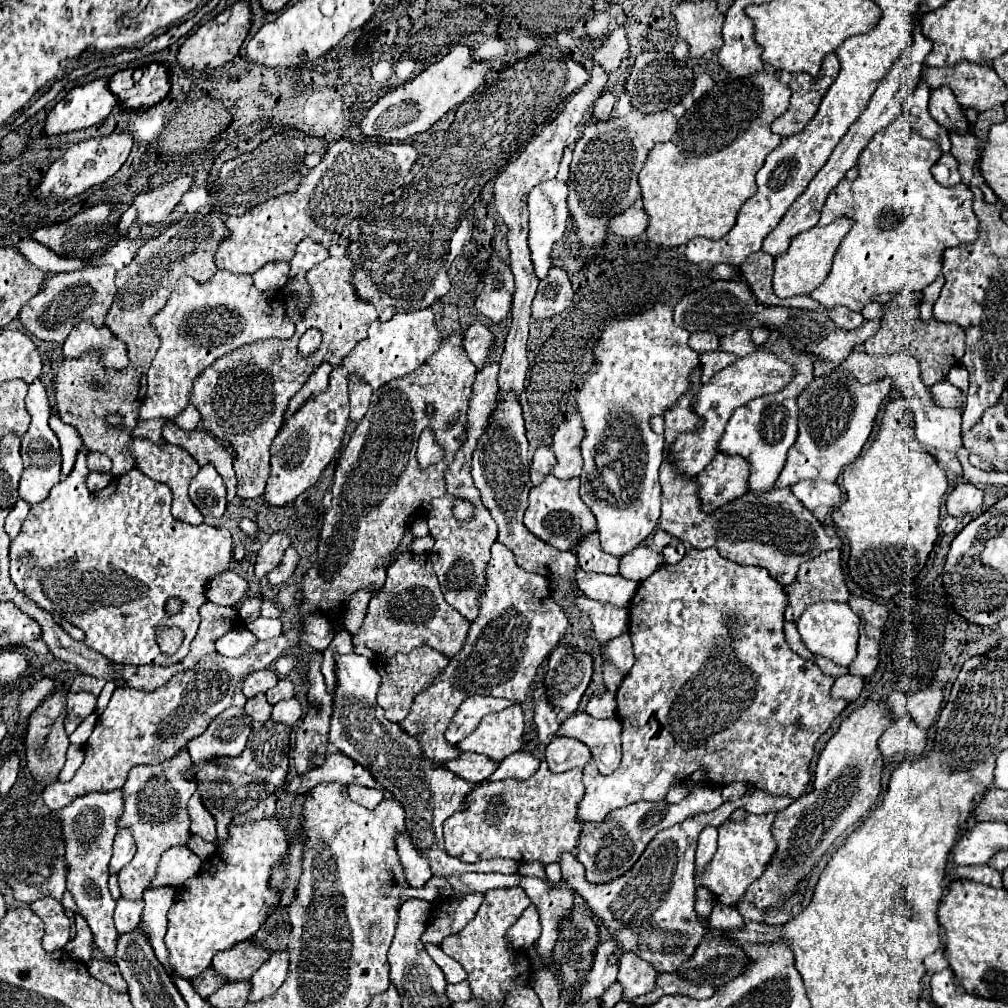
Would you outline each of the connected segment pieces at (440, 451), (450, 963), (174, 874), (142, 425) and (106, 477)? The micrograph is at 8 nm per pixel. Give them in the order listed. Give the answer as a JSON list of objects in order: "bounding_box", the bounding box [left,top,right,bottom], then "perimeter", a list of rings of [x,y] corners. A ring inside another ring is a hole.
[{"bounding_box":[417,429,445,469],"perimeter":[[[423,429],[419,435],[419,447],[417,447],[417,463],[421,469],[427,469],[431,465],[437,465],[445,457],[445,449],[437,443],[433,429]]]},{"bounding_box":[425,945,467,983],"perimeter":[[[427,945],[425,951],[435,959],[435,963],[439,963],[443,967],[449,983],[459,983],[459,981],[467,979],[467,973],[461,969],[461,965],[455,959],[451,959],[449,955],[445,955],[437,945]]]},{"bounding_box":[151,847,201,887],"perimeter":[[[171,847],[167,853],[163,853],[159,863],[157,879],[151,883],[151,887],[163,887],[163,885],[181,885],[201,869],[201,859],[189,849],[189,847]]]},{"bounding_box":[135,419,165,441],"perimeter":[[[153,419],[153,421],[139,421],[135,427],[135,435],[151,437],[153,441],[161,441],[161,425],[165,419]]]},{"bounding_box":[86,471,114,491],"perimeter":[[[90,471],[86,480],[86,485],[90,491],[98,491],[105,488],[114,477],[110,474]]]}]

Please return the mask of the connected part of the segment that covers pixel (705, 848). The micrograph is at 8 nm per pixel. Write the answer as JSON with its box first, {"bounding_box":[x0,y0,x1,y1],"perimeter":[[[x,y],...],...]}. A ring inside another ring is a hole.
{"bounding_box":[697,827,717,873],"perimeter":[[[707,827],[699,835],[699,845],[697,845],[697,873],[703,873],[715,855],[717,849],[717,829]]]}

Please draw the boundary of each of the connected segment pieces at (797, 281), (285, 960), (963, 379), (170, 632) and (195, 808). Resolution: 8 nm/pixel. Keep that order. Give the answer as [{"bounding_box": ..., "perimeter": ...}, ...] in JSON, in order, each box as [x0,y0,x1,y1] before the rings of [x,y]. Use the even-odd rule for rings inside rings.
[{"bounding_box":[773,217,853,297],"perimeter":[[[839,217],[831,225],[825,227],[813,227],[797,237],[793,237],[789,249],[785,255],[775,259],[775,273],[773,273],[773,291],[777,297],[795,297],[795,295],[809,295],[813,289],[817,289],[829,275],[833,255],[843,241],[843,237],[853,227],[853,221],[849,217]]]},{"bounding_box":[247,951,289,1003],"perimeter":[[[277,951],[273,953],[249,979],[251,981],[251,991],[247,1003],[257,1003],[265,997],[271,997],[281,983],[285,981],[287,975],[287,965],[289,965],[289,955],[287,951]]]},{"bounding_box":[947,365,969,391],"perimeter":[[[955,365],[955,367],[951,367],[951,371],[947,375],[947,381],[955,383],[957,389],[965,391],[967,385],[969,385],[969,373],[967,373],[967,369],[963,365]]]},{"bounding_box":[159,627,183,655],"perimeter":[[[159,627],[159,647],[167,655],[173,655],[183,641],[183,632],[178,627]]]},{"bounding_box":[189,791,215,843],"perimeter":[[[195,791],[195,795],[189,801],[189,817],[191,817],[191,833],[203,837],[205,841],[215,843],[215,817],[207,811],[207,807],[201,801],[201,791]]]}]

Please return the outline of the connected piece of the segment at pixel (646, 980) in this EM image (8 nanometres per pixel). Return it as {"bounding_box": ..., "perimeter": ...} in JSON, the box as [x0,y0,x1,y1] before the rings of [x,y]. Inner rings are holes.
{"bounding_box":[619,951,659,1001],"perimeter":[[[625,951],[619,961],[619,983],[623,987],[621,999],[631,1001],[635,997],[653,991],[657,983],[657,975],[659,971],[651,963],[643,961],[639,955],[631,951]]]}

